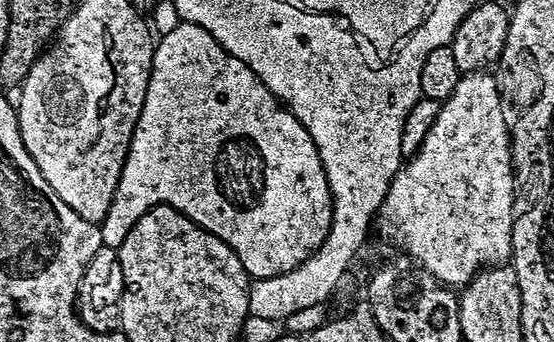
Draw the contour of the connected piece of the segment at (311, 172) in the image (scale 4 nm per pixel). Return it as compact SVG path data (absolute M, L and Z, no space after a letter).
M188 21L175 23L175 26L163 38L158 38L155 41L149 87L145 91L145 103L141 107L137 127L131 136L131 150L127 152L121 179L117 183L117 191L113 195L113 203L109 203L109 211L99 225L104 245L118 250L119 245L125 243L125 235L129 235L133 223L137 223L137 219L141 219L141 215L145 215L145 211L158 205L168 205L181 211L206 233L211 233L217 239L225 242L241 259L247 276L251 279L276 277L285 271L293 271L301 263L305 263L305 259L309 259L309 255L313 255L319 250L321 243L329 235L331 226L329 183L317 147L313 143L313 139L309 139L309 131L305 131L305 127L301 127L299 120L288 111L286 105L273 96L269 87L265 87L265 83L261 83L261 79L257 79L257 75L253 75L253 71L249 71L249 67L245 67L245 63L241 63L241 59L229 55L229 51L225 51L225 47L221 47L221 43L217 43L217 39L213 39L213 35L209 35L209 31L205 31L205 27L194 25Z

